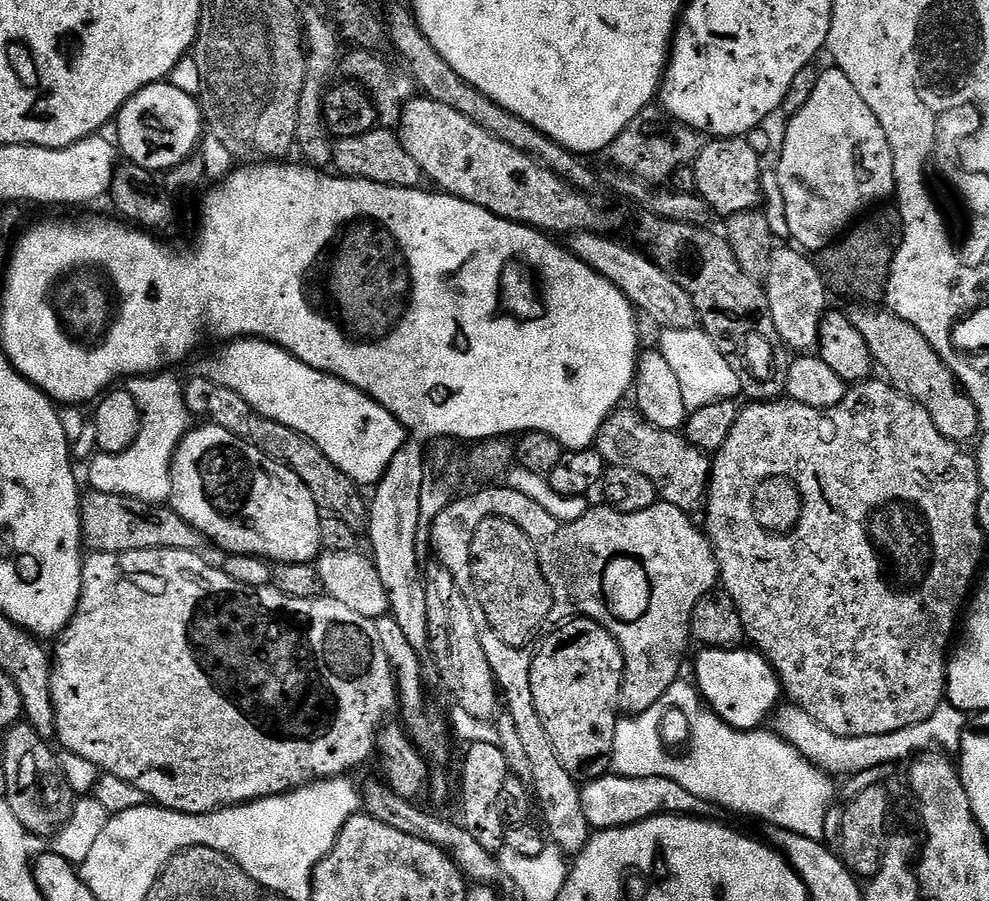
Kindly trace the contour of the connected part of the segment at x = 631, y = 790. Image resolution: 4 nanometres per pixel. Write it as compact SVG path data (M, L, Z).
M609 774L599 776L597 780L587 781L580 788L582 811L586 813L589 829L624 828L628 824L637 824L649 820L651 816L661 814L679 814L681 816L711 817L713 805L699 800L690 790L670 782L670 778L630 778Z

